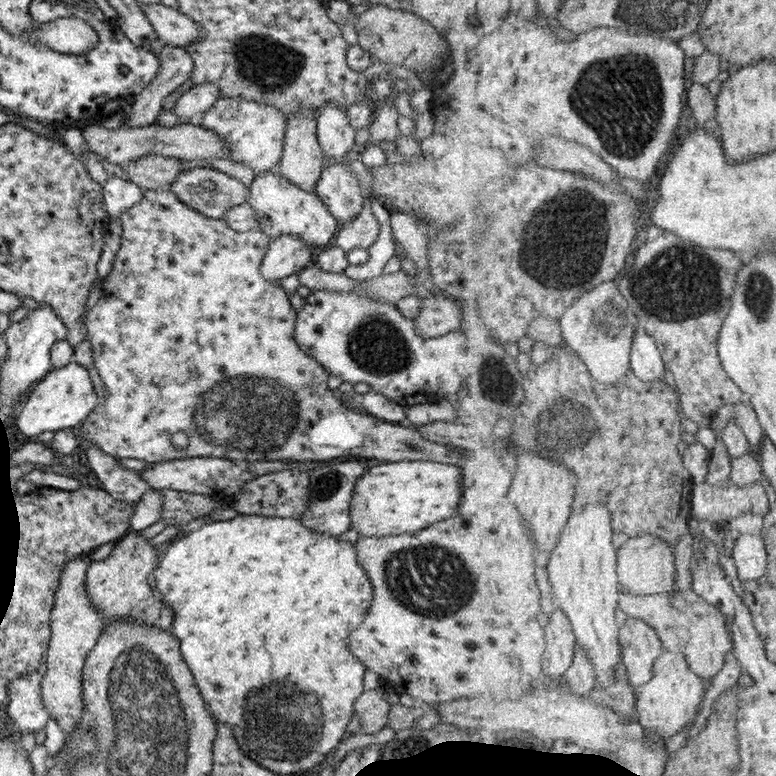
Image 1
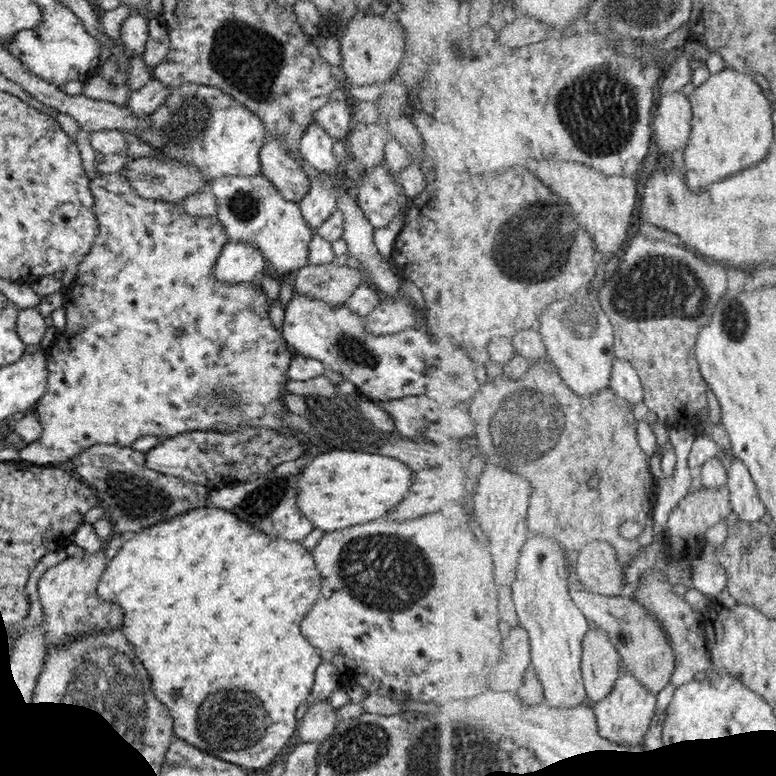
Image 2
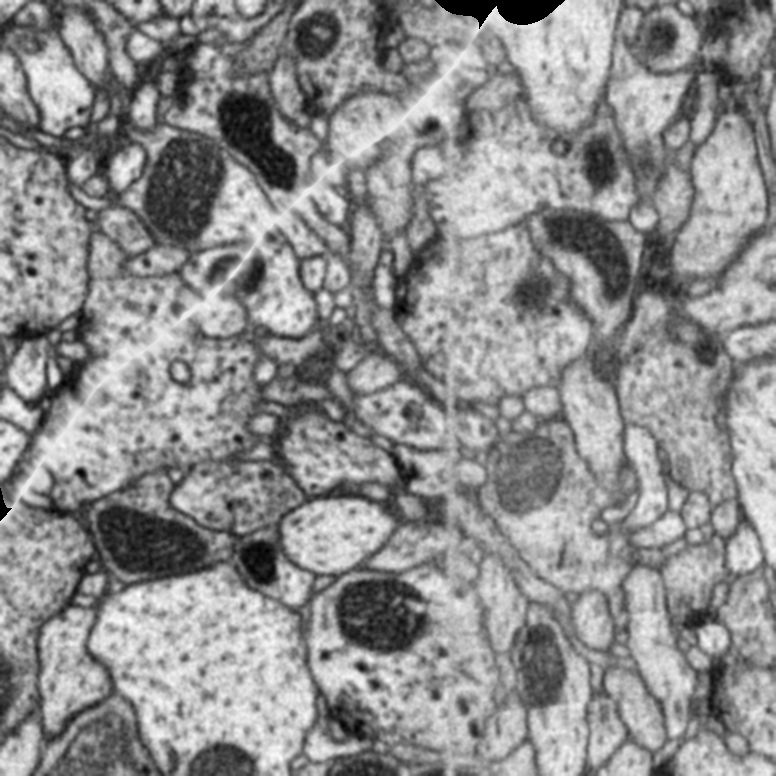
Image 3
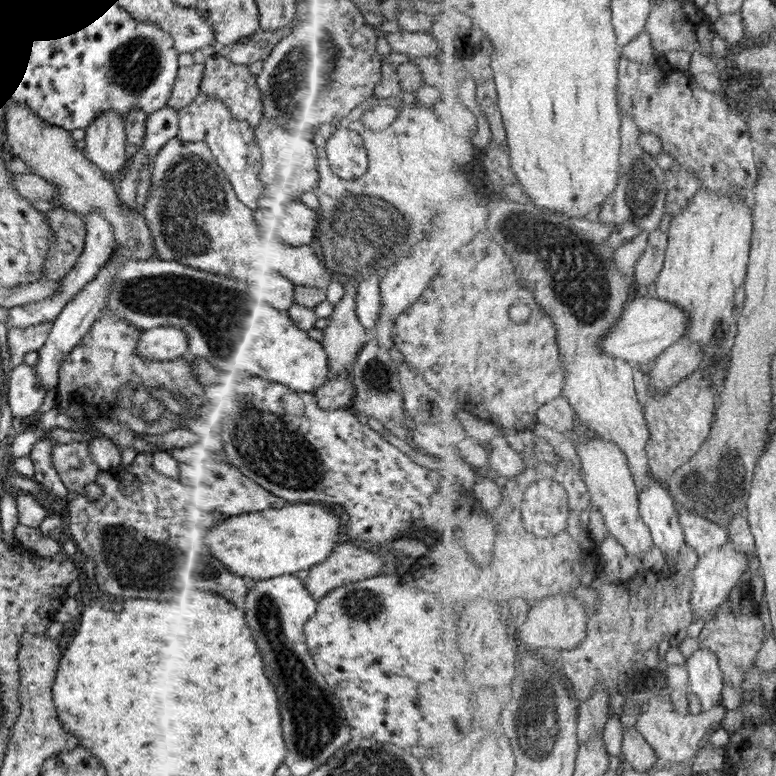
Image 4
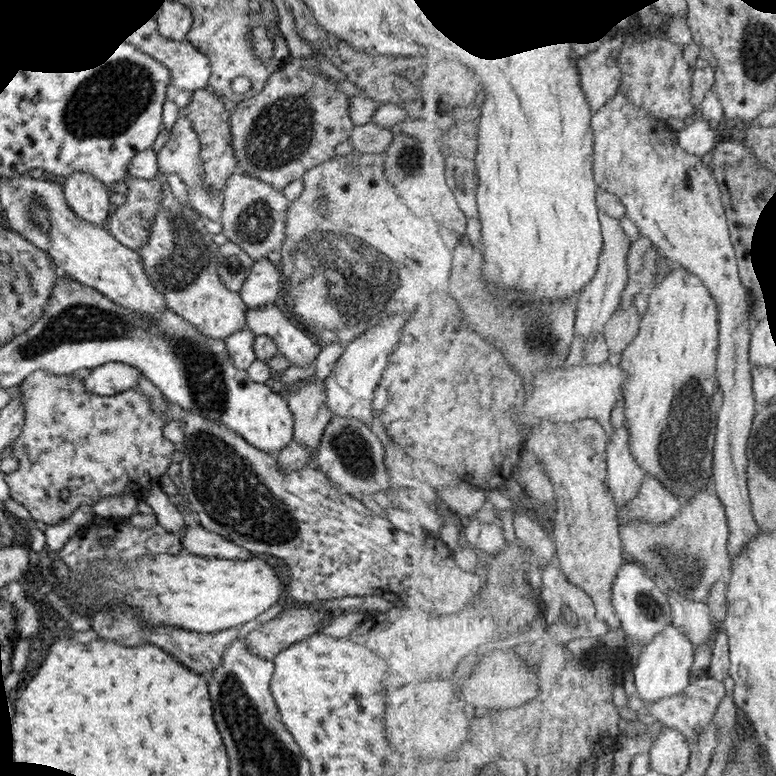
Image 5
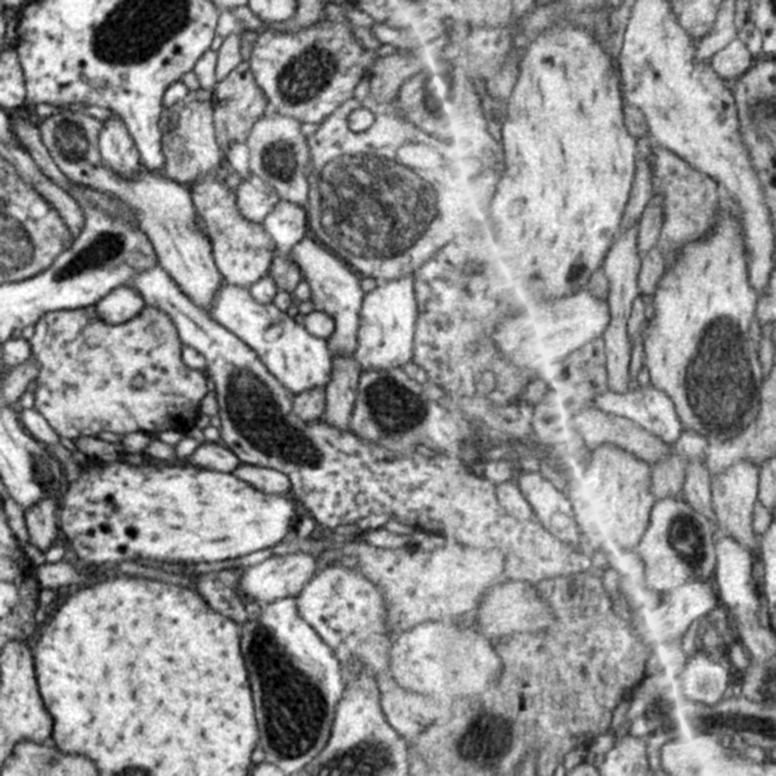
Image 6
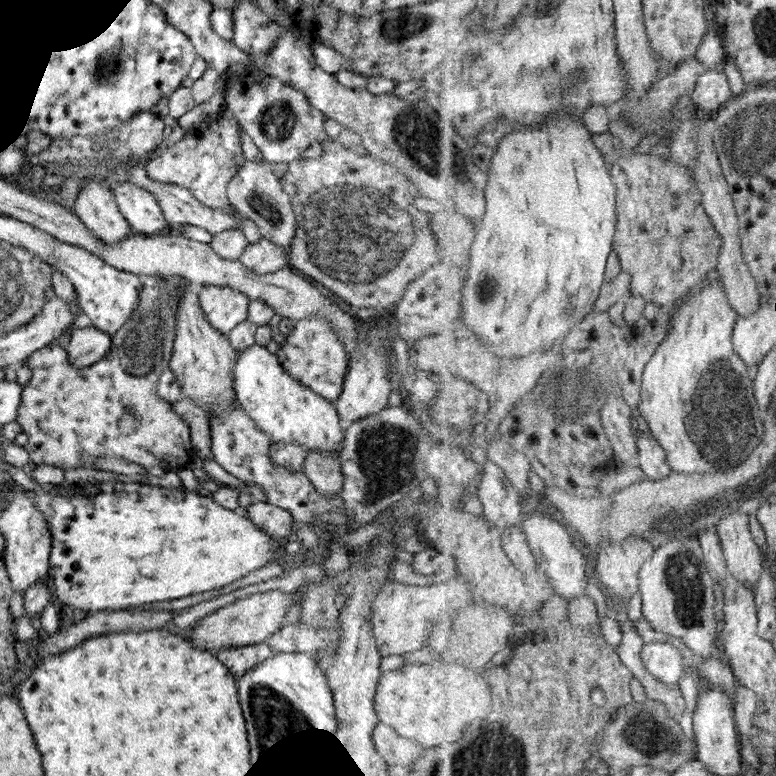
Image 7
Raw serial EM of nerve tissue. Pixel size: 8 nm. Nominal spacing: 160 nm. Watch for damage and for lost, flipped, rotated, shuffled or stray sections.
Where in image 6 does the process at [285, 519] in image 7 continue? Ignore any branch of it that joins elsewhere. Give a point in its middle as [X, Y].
[268, 481]

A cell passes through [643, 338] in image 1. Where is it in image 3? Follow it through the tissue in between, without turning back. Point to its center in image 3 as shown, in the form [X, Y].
[651, 503]

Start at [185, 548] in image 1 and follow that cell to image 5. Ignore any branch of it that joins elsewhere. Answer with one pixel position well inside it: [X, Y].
[121, 742]

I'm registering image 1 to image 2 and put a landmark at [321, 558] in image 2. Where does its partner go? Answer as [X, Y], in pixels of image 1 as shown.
[357, 570]

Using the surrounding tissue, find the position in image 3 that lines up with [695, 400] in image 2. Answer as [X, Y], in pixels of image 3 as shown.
[701, 446]

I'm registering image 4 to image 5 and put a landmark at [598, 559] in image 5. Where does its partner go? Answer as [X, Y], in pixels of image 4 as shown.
[629, 500]

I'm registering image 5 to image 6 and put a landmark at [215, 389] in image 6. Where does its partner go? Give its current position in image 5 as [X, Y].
[179, 462]

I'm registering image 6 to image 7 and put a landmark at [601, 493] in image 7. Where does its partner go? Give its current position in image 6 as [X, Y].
[603, 465]

